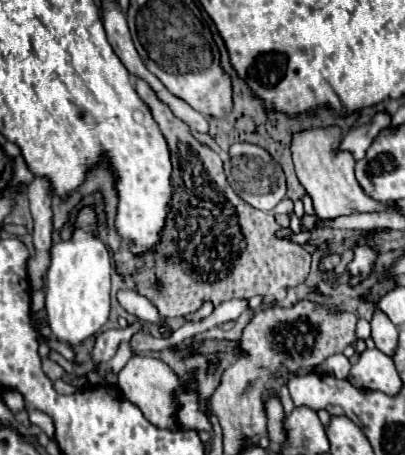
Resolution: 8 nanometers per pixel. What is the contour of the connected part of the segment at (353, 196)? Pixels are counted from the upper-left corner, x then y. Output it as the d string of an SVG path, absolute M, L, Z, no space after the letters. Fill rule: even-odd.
M332 125L332 127L314 127L314 129L304 129L300 133L294 133L290 139L290 151L296 167L296 175L304 189L310 193L314 201L316 215L320 219L334 219L338 215L352 215L356 213L376 213L382 211L384 205L376 203L370 195L364 193L364 189L358 185L354 177L354 165L356 159L352 157L350 151L340 149L342 141L342 129Z

